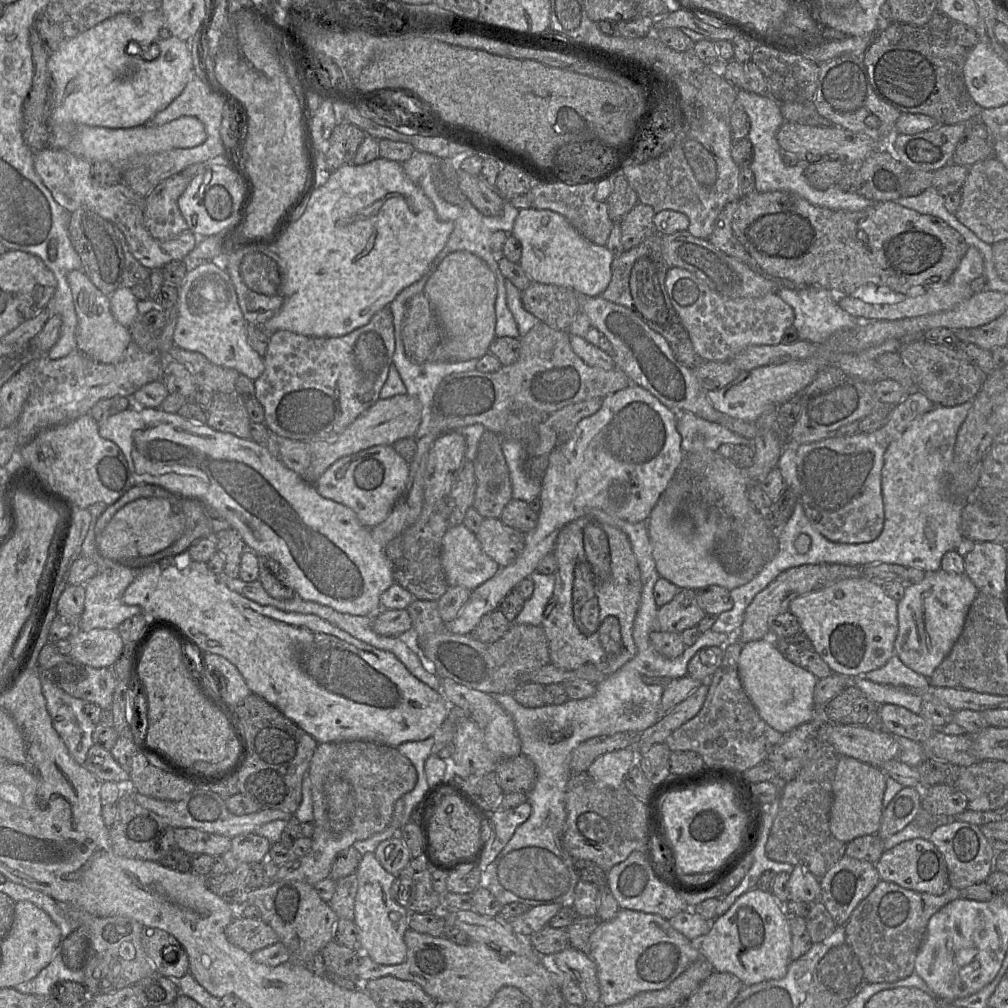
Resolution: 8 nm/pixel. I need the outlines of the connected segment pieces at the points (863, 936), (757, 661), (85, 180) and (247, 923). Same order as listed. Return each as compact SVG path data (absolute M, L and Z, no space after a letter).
M880 879L844 925L845 943L861 964L864 982L896 982L914 973L916 955L929 919L944 905L959 897L960 891L951 885L944 893L934 895Z
M772 636L743 645L738 673L743 689L759 716L776 731L784 735L813 719L814 689L819 679L787 660Z
M47 147L33 153L33 165L35 172L61 207L68 212L73 212L81 207L88 208L115 224L124 234L134 258L147 269L163 268L169 262L182 261L195 248L196 237L190 230L169 240L154 238L144 222L145 197L140 197L122 182L111 186L98 185L91 177L92 162L76 156L66 149Z
M241 915L229 923L225 935L231 944L251 955L279 941L276 932L264 921Z

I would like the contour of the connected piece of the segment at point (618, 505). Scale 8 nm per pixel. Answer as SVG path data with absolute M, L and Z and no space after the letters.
M630 383L626 388L604 397L600 409L582 419L570 438L551 452L540 483L541 506L537 524L533 530L525 534L525 544L520 555L510 565L500 568L492 578L473 589L457 617L445 623L446 629L454 634L471 634L485 614L498 609L501 601L515 586L536 571L541 559L553 551L563 527L577 518L588 515L591 510L600 510L631 523L647 520L682 461L684 451L681 448L682 438L676 427L677 415L677 412L636 384Z

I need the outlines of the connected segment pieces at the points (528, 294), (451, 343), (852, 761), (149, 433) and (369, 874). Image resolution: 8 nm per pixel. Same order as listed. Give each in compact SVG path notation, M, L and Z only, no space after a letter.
M532 281L520 292L525 310L558 330L567 330L580 311L578 293L570 288Z
M468 251L448 254L428 279L424 293L445 337L445 354L456 361L480 359L495 339L496 280L478 256Z
M840 756L833 780L833 803L830 812L830 830L843 843L877 834L883 811L883 795L887 775L879 767L848 756Z
M138 406L100 421L98 430L101 437L120 448L135 485L152 484L174 495L200 500L239 532L246 549L269 556L283 567L295 596L341 613L373 616L381 606L381 595L395 583L385 547L373 539L371 530L360 523L356 513L343 504L323 498L315 485L287 468L264 445L214 430L206 424L190 422L159 408Z
M374 852L363 855L357 871L358 890L354 903L354 923L358 928L358 950L373 961L384 965L401 964L406 959L404 934L409 929L409 909L401 906L391 895L395 875L386 871Z

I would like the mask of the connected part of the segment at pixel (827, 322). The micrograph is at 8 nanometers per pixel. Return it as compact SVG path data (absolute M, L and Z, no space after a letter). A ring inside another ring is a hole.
M807 286L800 289L780 287L778 295L794 310L793 327L797 329L799 339L818 344L834 332L850 328L857 324L858 318L850 315L838 305L839 296L818 286Z

